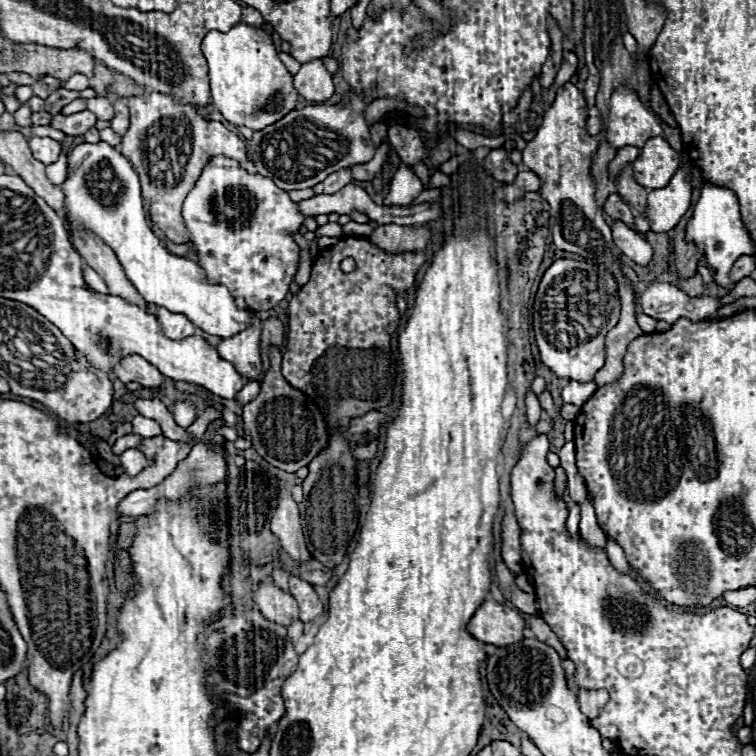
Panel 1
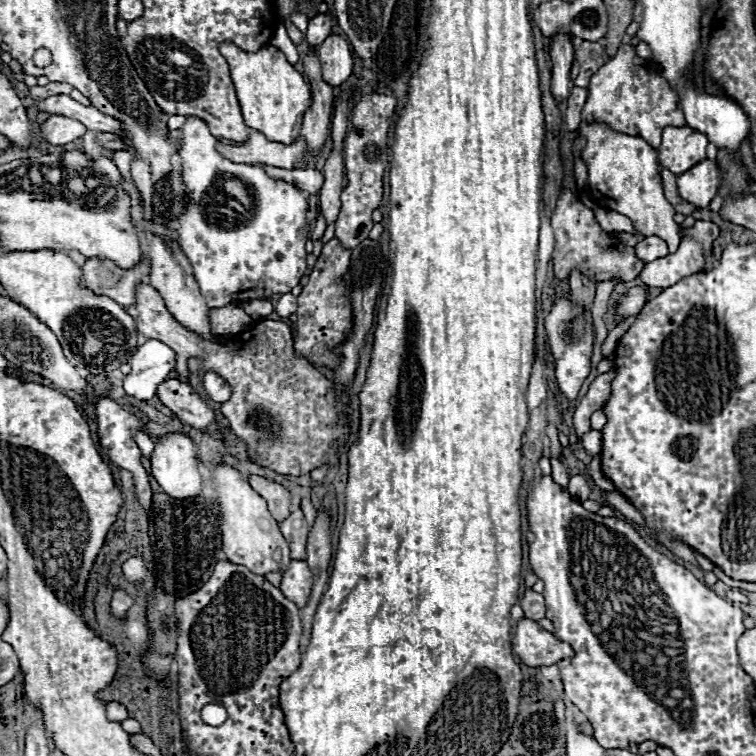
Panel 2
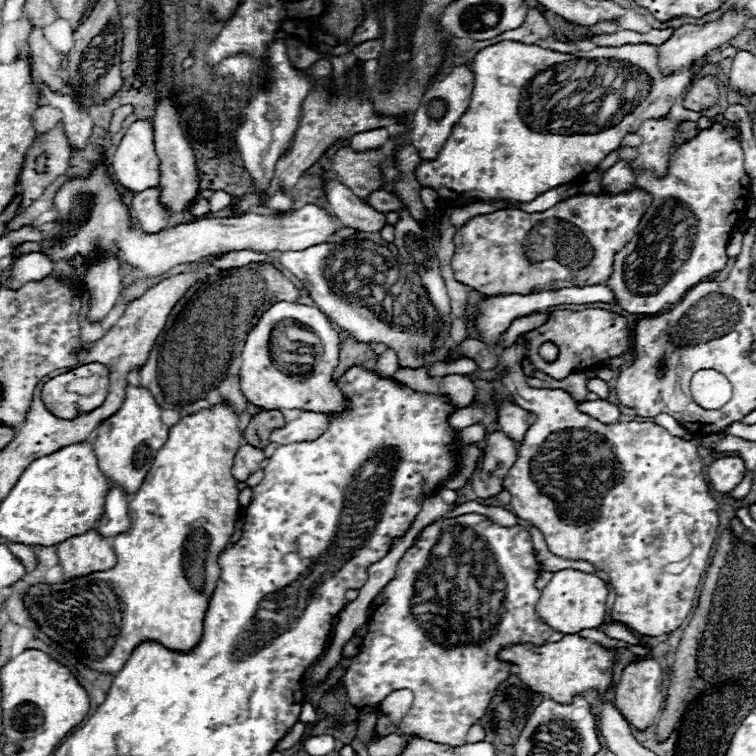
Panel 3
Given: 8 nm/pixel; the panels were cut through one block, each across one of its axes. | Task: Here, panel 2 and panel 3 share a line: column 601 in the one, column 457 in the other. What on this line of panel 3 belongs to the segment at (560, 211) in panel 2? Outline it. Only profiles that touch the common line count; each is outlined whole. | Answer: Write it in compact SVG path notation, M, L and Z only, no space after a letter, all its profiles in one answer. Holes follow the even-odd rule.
M640 188L620 194L578 194L570 200L562 200L544 212L522 212L522 210L496 210L492 214L478 214L464 226L456 228L454 234L454 256L452 272L458 282L474 288L486 296L500 294L530 294L560 288L584 288L592 284L604 284L612 274L612 260L634 236L640 218L652 204L652 196Z

